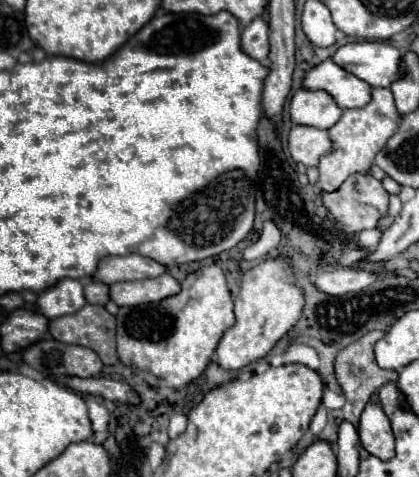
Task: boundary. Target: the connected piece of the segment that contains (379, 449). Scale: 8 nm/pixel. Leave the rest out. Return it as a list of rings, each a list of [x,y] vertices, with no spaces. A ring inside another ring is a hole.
[[[366,404],[360,424],[358,424],[362,446],[378,456],[380,460],[390,460],[394,456],[394,434],[390,420],[378,404]]]

